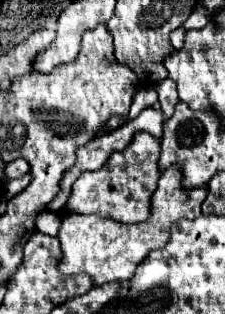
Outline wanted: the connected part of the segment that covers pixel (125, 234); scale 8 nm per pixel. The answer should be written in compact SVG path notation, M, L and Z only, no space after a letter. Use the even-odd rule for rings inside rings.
M169 166L161 178L159 186L151 198L151 216L139 224L121 224L115 220L105 220L101 216L73 216L69 214L61 228L59 240L63 250L63 260L59 264L61 272L87 272L93 276L95 286L107 282L123 282L135 274L135 268L145 260L151 250L163 248L169 242L169 228L179 218L193 218L201 214L201 204L207 196L207 186L197 186L193 190L183 188L183 174L177 166Z

